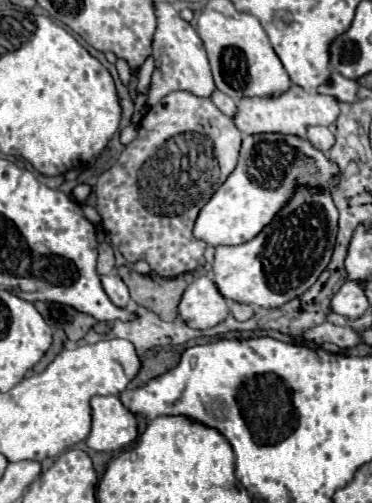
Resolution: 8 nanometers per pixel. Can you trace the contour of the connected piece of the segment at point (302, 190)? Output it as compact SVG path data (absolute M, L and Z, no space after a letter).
M298 187L296 197L252 241L238 247L216 247L212 263L214 283L226 299L266 309L282 307L308 291L326 269L334 251L336 231L338 209L332 197L328 193L308 193L306 187Z

